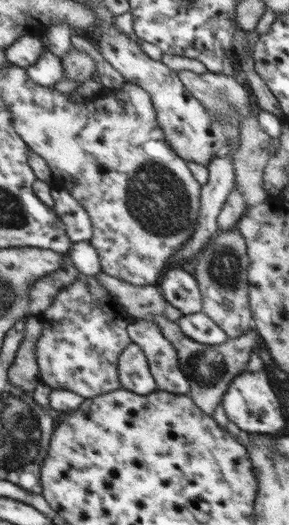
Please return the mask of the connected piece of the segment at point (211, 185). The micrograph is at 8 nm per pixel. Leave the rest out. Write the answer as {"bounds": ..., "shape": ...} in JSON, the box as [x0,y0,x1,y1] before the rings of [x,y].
{"bounds":[167,155,234,269],"shape":[[[232,155],[211,160],[207,169],[209,177],[200,190],[201,208],[197,216],[197,227],[179,251],[167,259],[167,269],[181,267],[181,261],[196,258],[204,249],[203,245],[220,231],[217,216],[234,189]]]}

